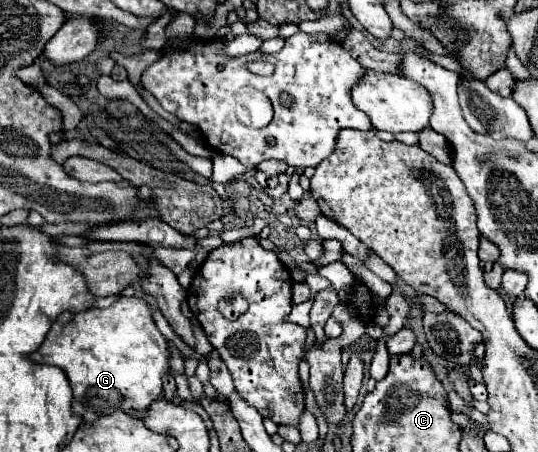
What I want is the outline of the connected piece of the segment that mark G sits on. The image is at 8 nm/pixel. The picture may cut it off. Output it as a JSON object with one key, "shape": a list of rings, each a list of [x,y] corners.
{"shape":[[[121,296],[109,308],[89,308],[77,314],[61,314],[51,326],[41,348],[31,354],[33,362],[59,366],[67,374],[73,388],[73,412],[85,422],[95,422],[99,416],[111,414],[117,408],[127,414],[143,410],[151,406],[151,402],[159,400],[163,394],[163,378],[169,374],[169,358],[169,344],[155,326],[151,306],[137,296]]]}

